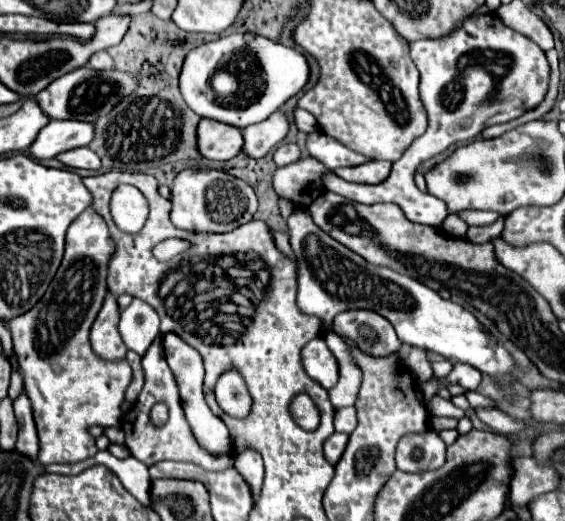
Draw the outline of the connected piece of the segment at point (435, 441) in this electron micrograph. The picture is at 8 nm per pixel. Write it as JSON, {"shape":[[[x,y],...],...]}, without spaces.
{"shape":[[[438,433],[404,435],[396,449],[396,465],[408,473],[436,471],[446,463],[446,445]]]}

